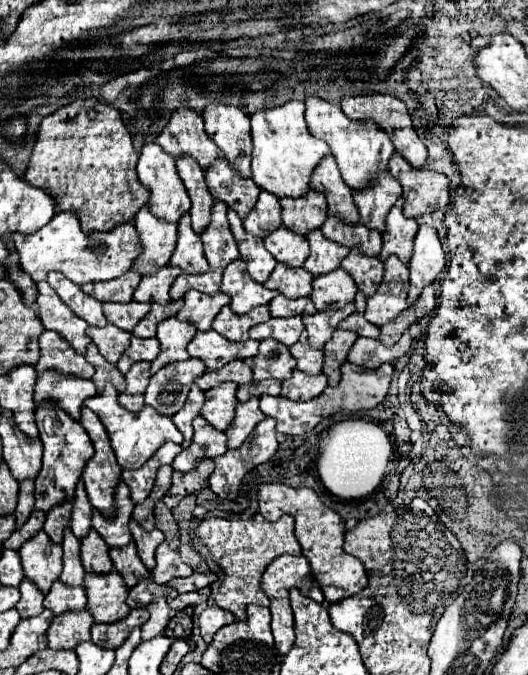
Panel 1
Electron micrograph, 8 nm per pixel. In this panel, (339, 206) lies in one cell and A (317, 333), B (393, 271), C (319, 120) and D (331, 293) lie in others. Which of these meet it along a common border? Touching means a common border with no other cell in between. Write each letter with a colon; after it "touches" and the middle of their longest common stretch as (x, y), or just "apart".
A: apart
B: apart
C: touches (340, 173)
D: apart

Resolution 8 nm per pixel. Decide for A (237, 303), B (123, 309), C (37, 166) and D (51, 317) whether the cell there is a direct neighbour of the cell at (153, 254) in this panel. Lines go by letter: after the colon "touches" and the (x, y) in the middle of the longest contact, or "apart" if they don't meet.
A: apart
B: apart
C: touches (138, 209)
D: apart

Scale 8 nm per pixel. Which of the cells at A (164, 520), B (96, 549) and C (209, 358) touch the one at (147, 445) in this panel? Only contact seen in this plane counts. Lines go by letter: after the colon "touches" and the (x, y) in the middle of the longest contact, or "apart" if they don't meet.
A: apart
B: apart
C: apart

